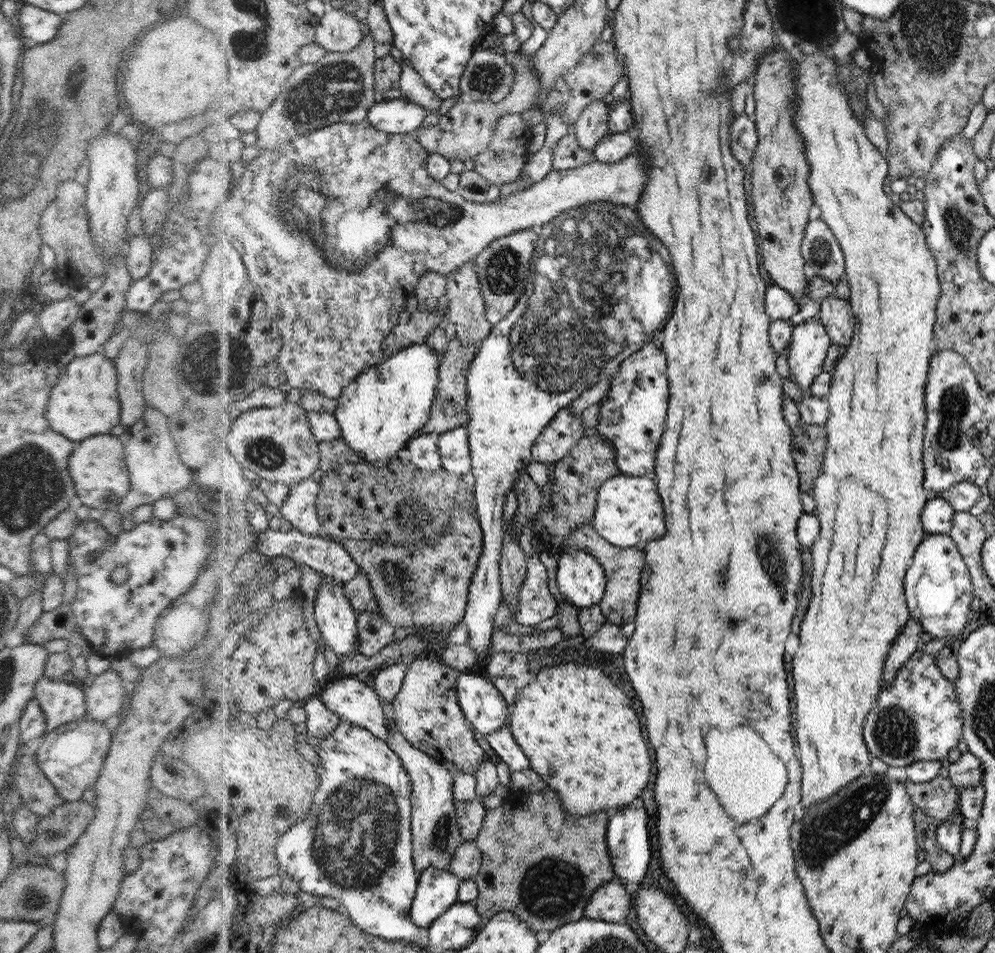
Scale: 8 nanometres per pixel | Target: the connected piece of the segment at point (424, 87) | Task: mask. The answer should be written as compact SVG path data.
M412 64L404 66L402 78L402 93L408 101L416 102L432 112L437 112L444 104L442 96L426 83L426 80L417 72Z

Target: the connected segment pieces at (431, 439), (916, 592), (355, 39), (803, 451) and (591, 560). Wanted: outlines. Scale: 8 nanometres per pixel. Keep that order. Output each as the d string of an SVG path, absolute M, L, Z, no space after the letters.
M424 434L410 442L411 461L422 470L440 471L443 466L443 456L439 445L439 437L434 434Z
M926 534L909 566L905 585L910 614L930 636L942 638L949 645L947 651L954 652L970 622L974 592L967 564L962 562L962 556L952 542L948 534Z
M334 5L330 12L319 18L316 43L326 47L330 53L348 53L362 44L368 32L372 32L370 26L360 21L356 13Z
M818 424L800 425L794 431L794 458L801 471L802 492L811 494L812 483L820 475L820 467L826 453L827 430Z
M571 547L557 562L556 584L568 603L580 608L600 605L608 581L605 567L592 554Z

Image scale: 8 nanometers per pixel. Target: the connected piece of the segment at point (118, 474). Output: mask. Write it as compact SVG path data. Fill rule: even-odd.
M110 433L94 435L74 446L68 460L68 470L74 481L76 496L89 508L104 510L115 507L130 490L128 467L124 460L124 445L119 437Z

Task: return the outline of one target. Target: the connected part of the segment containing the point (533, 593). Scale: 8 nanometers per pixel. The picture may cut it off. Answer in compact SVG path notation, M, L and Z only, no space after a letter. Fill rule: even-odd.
M532 537L532 557L527 560L527 575L518 597L518 615L516 621L524 626L536 626L552 618L559 606L548 591L546 568L540 561L543 546Z

